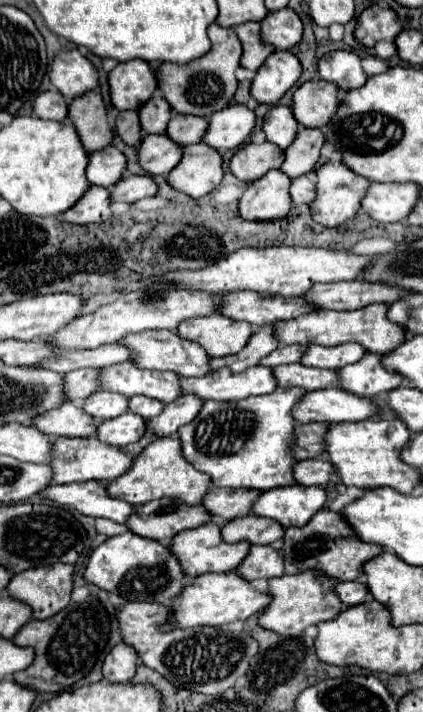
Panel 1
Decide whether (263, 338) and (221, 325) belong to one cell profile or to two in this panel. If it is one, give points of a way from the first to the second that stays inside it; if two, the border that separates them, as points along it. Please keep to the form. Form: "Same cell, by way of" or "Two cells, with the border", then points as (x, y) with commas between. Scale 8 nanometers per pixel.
Two cells, with the border (212, 358), (239, 354), (249, 343), (255, 330)

